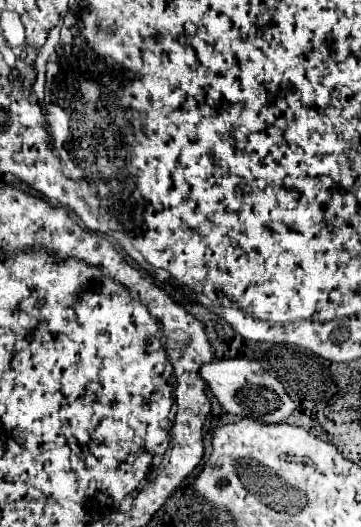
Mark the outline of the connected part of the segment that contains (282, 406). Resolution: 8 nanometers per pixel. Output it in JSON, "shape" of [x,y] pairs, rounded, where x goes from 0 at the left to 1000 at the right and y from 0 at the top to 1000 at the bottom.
{"shape":[[[598,683],[587,691],[565,691],[554,698],[554,713],[571,721],[615,774],[637,786],[704,793],[715,801],[787,801],[820,778],[820,763],[792,748],[787,732],[704,683]]]}

